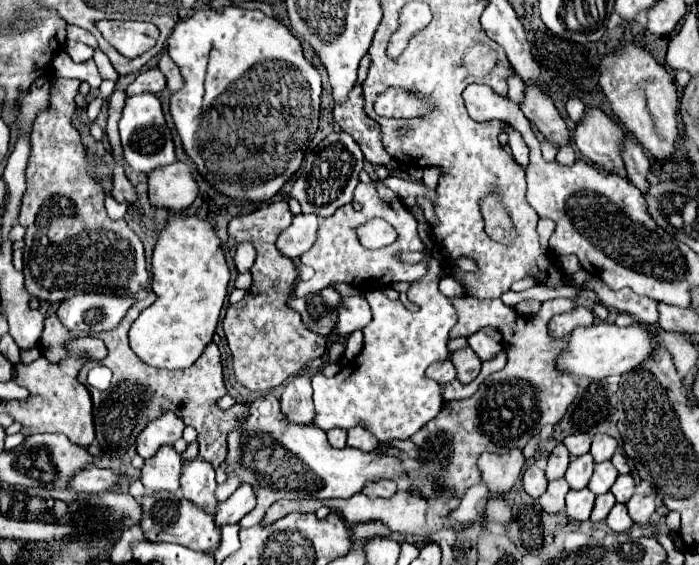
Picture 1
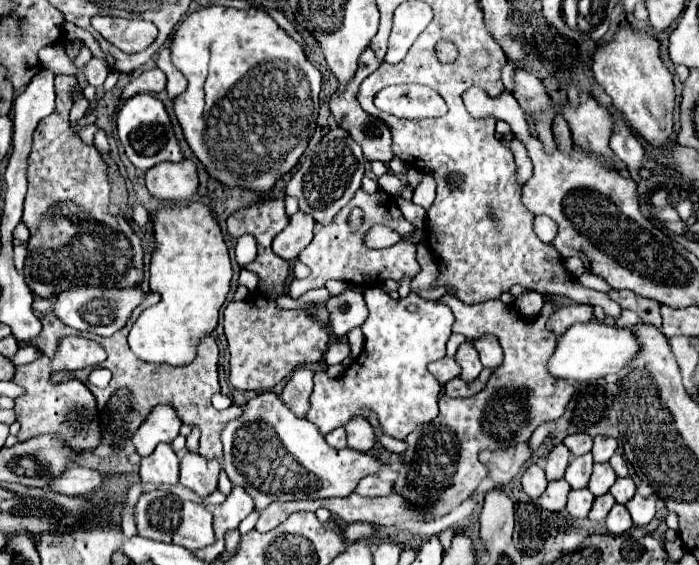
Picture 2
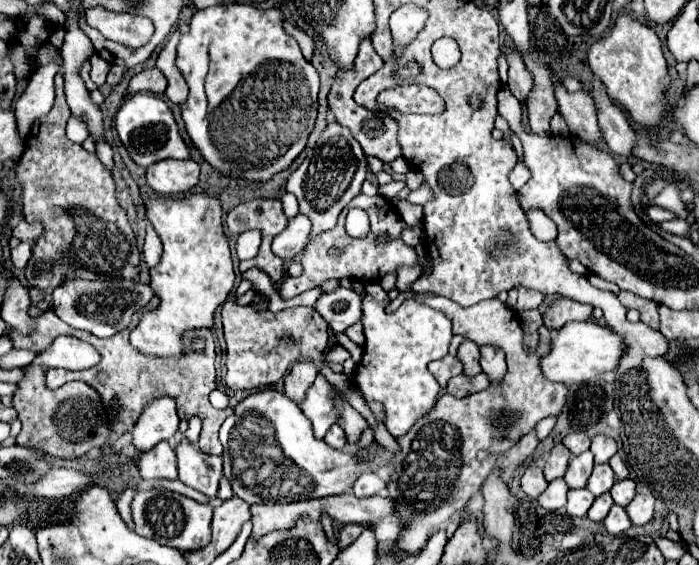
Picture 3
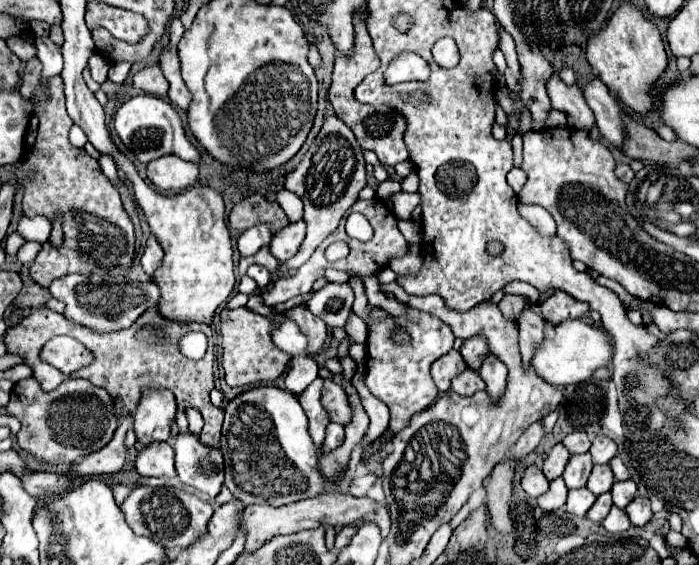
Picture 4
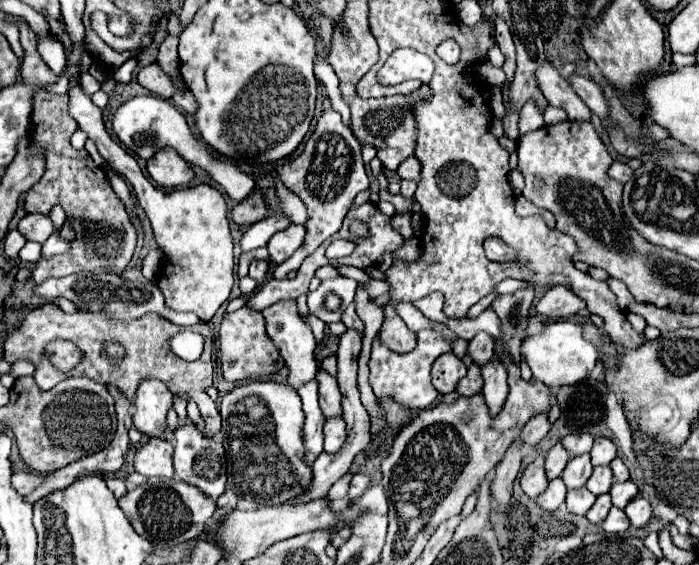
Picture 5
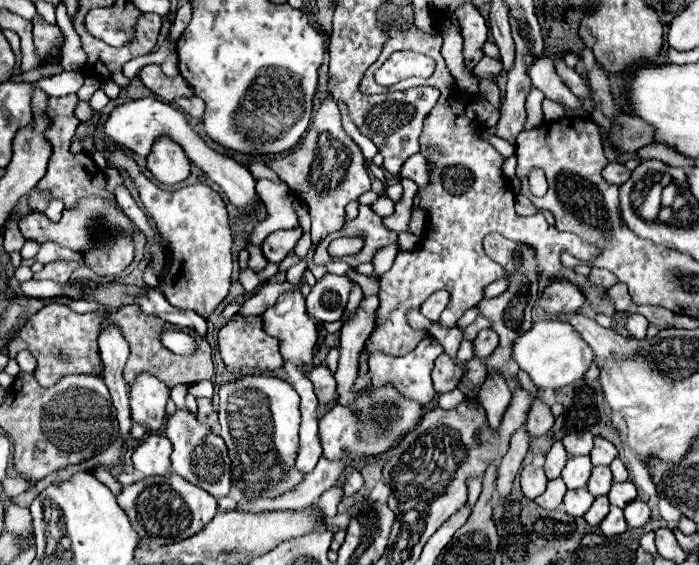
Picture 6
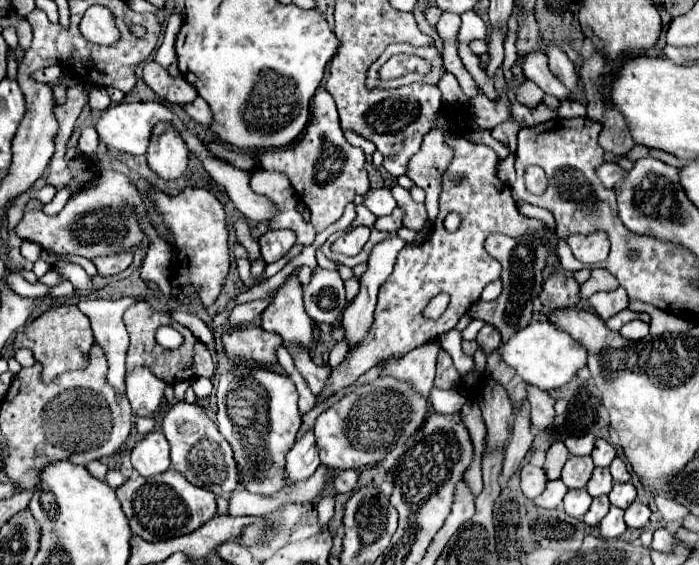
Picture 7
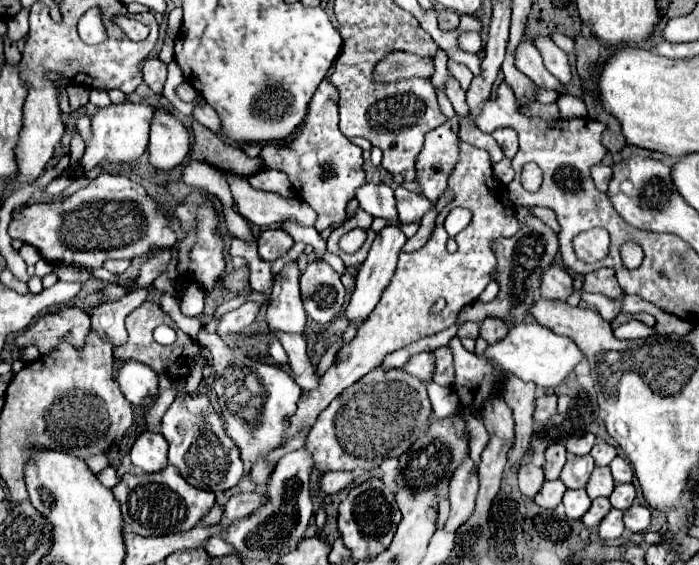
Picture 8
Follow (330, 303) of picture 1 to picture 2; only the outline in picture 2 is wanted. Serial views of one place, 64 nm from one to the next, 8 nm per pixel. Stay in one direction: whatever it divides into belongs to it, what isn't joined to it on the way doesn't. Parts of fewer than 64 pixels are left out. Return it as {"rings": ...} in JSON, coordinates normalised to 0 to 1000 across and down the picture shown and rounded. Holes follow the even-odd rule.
{"rings":[[[466,510],[458,513],[443,513],[429,527],[415,527],[412,520],[401,524],[395,535],[401,545],[429,545],[435,552],[441,552],[443,563],[458,566],[458,573],[469,577],[469,549],[466,549],[466,531],[472,531],[475,520]]]}

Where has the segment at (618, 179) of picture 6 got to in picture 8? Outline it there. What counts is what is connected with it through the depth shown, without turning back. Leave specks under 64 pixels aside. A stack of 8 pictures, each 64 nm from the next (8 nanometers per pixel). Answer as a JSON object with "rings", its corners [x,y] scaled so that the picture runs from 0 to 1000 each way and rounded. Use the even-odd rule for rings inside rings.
{"rings":[[[856,290],[847,297],[847,315],[850,315],[850,326],[853,333],[858,333],[861,340],[870,336],[870,326],[876,319],[876,294],[867,294],[867,290]]]}

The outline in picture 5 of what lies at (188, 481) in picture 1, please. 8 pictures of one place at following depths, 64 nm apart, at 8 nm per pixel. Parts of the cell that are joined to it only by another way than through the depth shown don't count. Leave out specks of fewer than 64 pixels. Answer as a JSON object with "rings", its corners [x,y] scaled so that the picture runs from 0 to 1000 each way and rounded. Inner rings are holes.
{"rings":[[[278,750],[255,754],[249,765],[249,832],[260,853],[278,857],[303,885],[309,885],[323,867],[320,789],[306,775],[295,775]]]}

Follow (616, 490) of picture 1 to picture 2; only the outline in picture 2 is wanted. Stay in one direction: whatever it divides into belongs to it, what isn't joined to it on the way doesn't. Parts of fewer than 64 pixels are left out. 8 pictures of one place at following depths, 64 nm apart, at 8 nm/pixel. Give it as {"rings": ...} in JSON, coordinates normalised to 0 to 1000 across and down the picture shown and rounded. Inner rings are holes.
{"rings":[[[896,842],[896,846],[884,846],[884,850],[878,853],[878,860],[873,864],[873,874],[881,881],[881,888],[896,892],[896,888],[907,878],[907,867],[910,867],[910,860],[907,860],[904,846]]]}

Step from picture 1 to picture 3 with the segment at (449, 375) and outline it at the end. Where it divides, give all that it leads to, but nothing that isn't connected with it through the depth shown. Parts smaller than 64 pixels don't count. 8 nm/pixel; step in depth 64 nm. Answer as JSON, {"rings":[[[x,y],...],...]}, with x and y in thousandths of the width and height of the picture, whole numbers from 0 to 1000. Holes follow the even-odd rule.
{"rings":[[[635,630],[629,637],[621,637],[612,644],[612,655],[621,662],[621,669],[627,673],[627,680],[632,687],[638,687],[641,673],[661,662],[661,641],[655,637],[655,630]]]}

